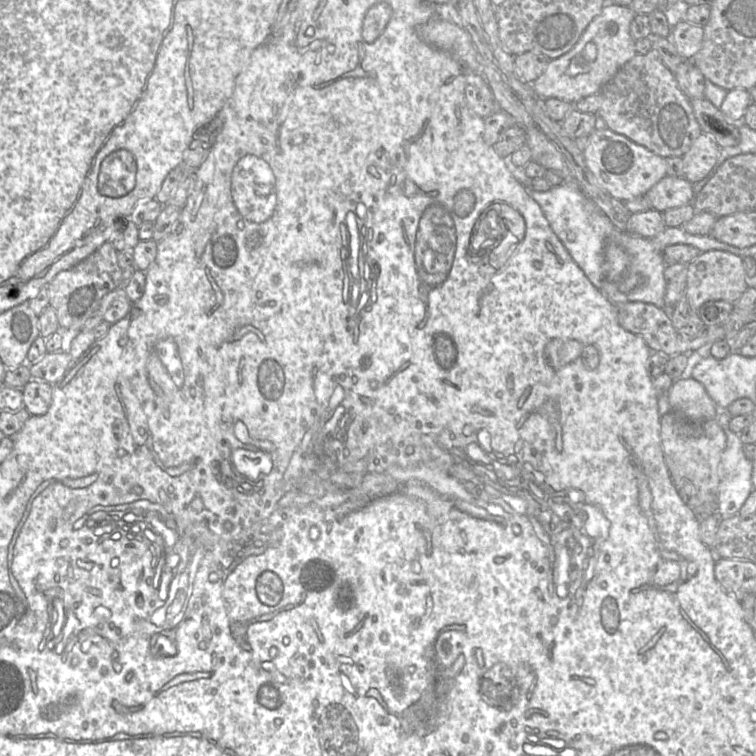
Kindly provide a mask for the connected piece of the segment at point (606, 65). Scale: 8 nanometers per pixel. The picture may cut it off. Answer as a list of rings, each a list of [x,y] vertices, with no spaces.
[[[607,2],[601,13],[588,25],[575,46],[561,57],[550,60],[544,73],[533,82],[540,99],[556,98],[572,105],[600,93],[601,89],[636,54],[636,41],[630,35],[630,25],[636,14],[630,7]]]

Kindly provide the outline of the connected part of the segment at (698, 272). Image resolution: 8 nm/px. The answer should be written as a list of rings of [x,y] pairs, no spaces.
[[[723,250],[701,252],[687,265],[686,297],[696,311],[707,301],[723,300],[734,304],[752,283],[746,277],[743,259]]]

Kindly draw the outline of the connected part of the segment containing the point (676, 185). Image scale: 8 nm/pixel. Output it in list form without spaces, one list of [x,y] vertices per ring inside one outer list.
[[[666,175],[647,191],[645,197],[652,209],[663,213],[671,208],[693,204],[693,184],[684,177]]]

